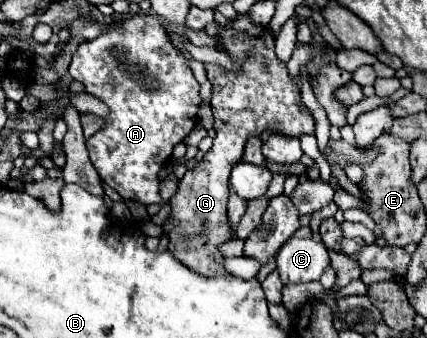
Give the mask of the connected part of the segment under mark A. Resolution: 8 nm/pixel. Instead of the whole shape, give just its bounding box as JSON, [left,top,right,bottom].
[69,17,201,205]

